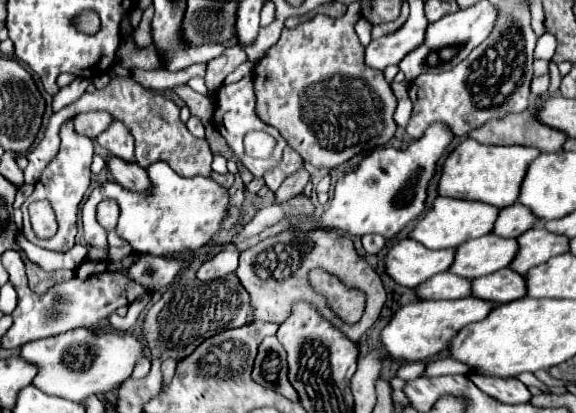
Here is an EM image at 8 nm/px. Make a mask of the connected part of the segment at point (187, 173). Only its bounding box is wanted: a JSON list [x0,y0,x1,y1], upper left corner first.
[25,76,213,184]

